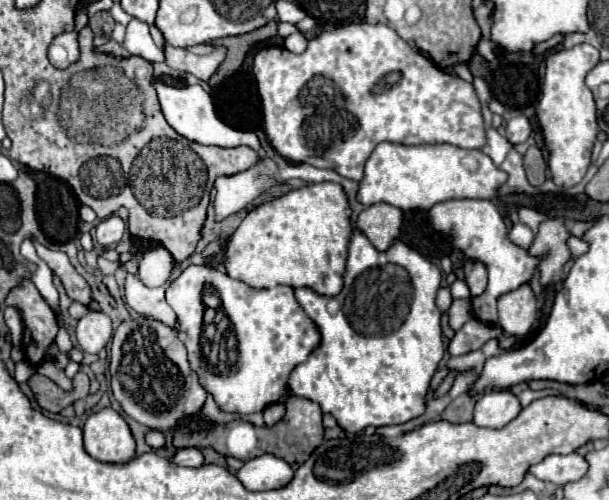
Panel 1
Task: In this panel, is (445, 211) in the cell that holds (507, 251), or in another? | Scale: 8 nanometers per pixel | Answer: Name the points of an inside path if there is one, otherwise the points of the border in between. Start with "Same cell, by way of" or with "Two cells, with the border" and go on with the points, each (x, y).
Same cell, by way of (474, 232)

